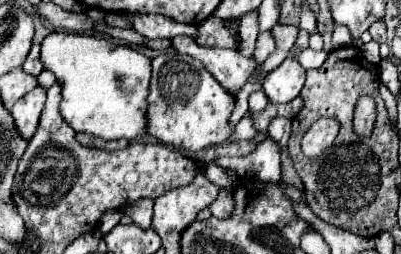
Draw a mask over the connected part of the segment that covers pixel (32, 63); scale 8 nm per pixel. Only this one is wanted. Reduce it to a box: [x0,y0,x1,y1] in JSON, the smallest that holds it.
[23,45,43,77]

